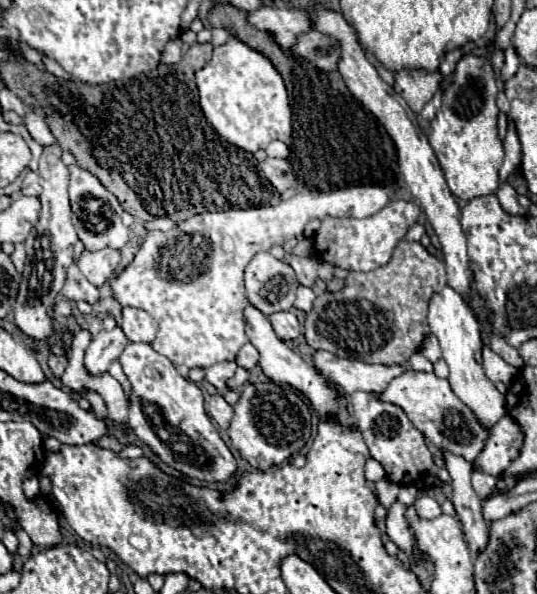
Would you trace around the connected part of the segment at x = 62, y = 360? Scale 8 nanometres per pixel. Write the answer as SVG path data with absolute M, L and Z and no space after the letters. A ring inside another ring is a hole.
M50 355L48 365L50 365L50 369L52 369L52 373L54 373L56 377L62 377L64 369L68 367L68 359L66 359L66 357L56 357L56 355Z

